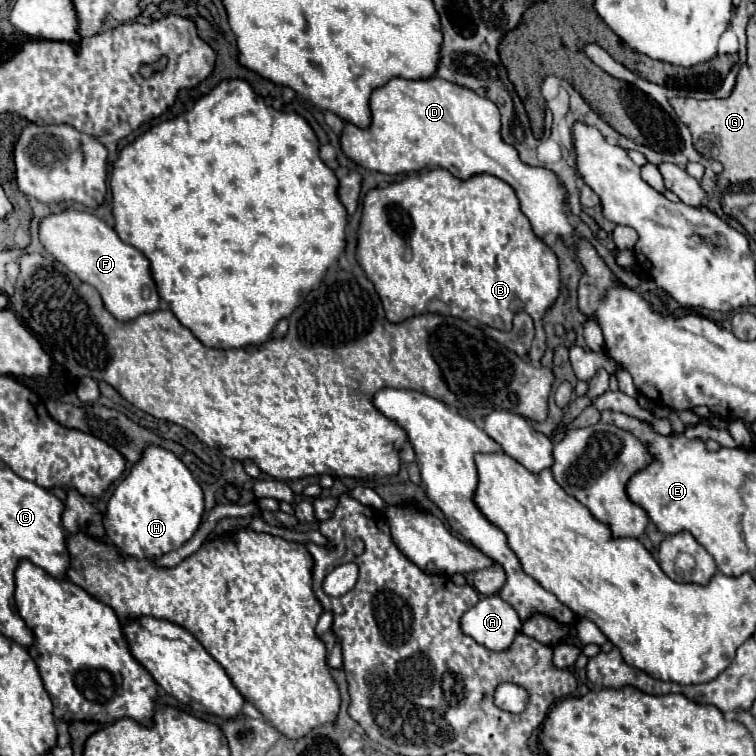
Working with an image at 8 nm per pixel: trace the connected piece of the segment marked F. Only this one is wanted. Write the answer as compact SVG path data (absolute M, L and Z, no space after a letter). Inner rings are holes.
M72 208L62 210L60 214L48 214L38 224L38 236L48 254L74 272L82 282L94 286L100 292L106 310L118 320L132 320L160 306L146 256L134 246L122 242L114 228L94 214ZM142 288L150 290L148 298L142 296Z

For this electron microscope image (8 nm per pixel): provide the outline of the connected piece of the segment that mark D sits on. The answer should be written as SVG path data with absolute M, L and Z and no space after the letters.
M396 76L372 92L370 112L372 122L368 128L346 122L340 134L344 154L356 164L382 174L402 174L436 168L440 162L448 166L446 162L450 162L450 172L462 180L482 172L498 176L514 188L522 212L540 238L552 232L564 242L574 240L572 226L564 214L564 188L558 184L556 174L524 164L516 148L502 142L500 114L488 98L438 76L424 80Z

